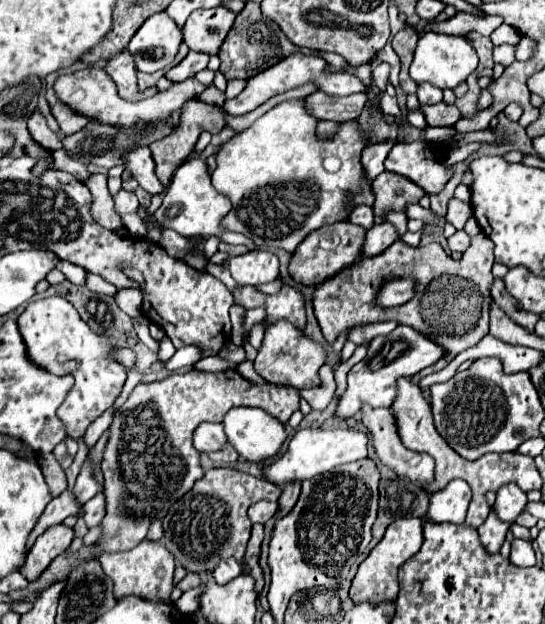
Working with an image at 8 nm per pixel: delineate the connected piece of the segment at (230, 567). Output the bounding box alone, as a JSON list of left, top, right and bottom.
[213,558,241,584]

